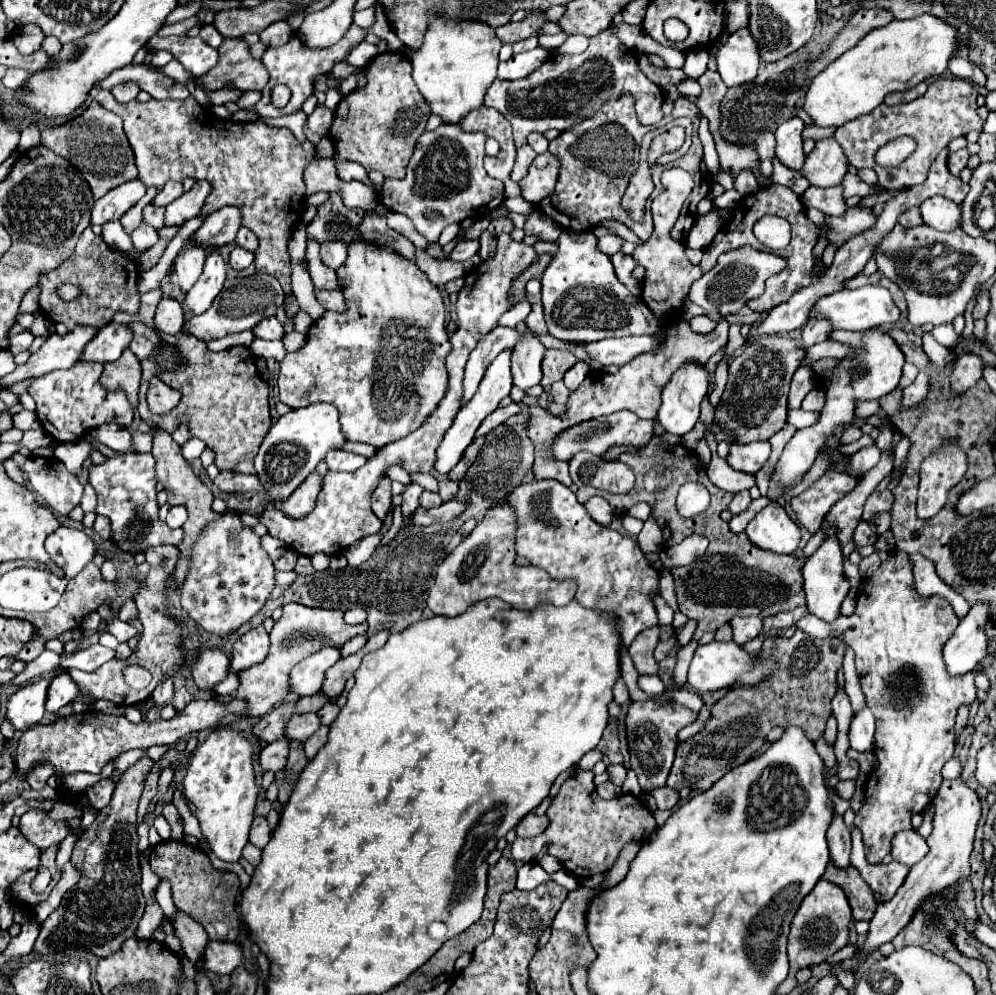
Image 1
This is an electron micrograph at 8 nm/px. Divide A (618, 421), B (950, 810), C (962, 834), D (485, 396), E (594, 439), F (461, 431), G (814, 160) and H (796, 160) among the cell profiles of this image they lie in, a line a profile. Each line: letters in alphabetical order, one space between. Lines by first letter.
A E
B C
D F
G
H

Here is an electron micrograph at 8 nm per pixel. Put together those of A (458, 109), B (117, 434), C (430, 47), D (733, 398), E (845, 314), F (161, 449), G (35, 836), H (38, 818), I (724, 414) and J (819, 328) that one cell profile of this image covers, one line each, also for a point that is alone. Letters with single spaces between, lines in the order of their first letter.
A C
B
D I
E
F
G H
J

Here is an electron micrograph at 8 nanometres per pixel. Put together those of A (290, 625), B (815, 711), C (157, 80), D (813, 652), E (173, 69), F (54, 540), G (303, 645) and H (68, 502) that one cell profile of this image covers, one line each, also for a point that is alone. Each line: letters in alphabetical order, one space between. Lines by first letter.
A G
B D
C
E
F
H

